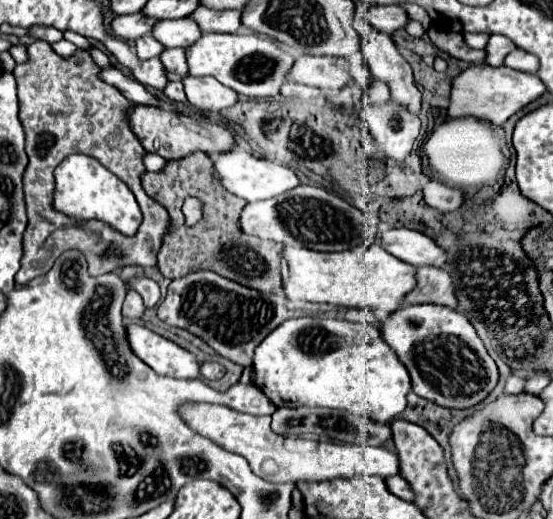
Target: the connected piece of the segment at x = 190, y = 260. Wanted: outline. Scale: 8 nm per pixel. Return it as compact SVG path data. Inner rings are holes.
M194 152L184 160L168 162L162 172L146 172L142 176L142 184L148 196L160 202L172 218L172 232L164 238L162 250L158 254L158 268L164 278L174 280L186 276L188 272L210 270L246 288L254 288L258 292L282 294L284 246L242 232L242 228L238 226L238 218L242 208L246 206L246 200L234 196L220 184L210 156L206 156L204 152L200 154ZM188 196L196 196L204 202L204 218L194 226L184 224L184 214L180 210L184 198Z

